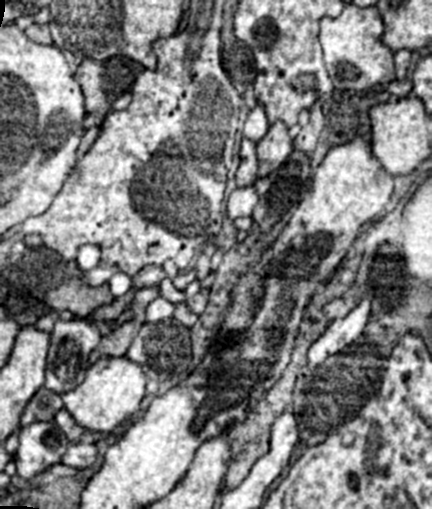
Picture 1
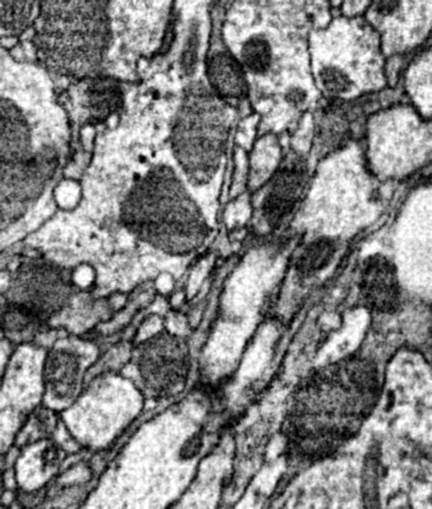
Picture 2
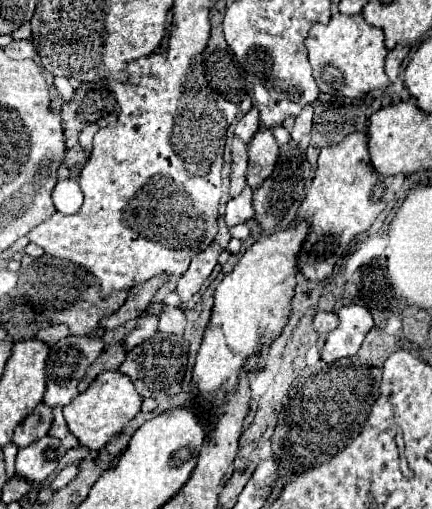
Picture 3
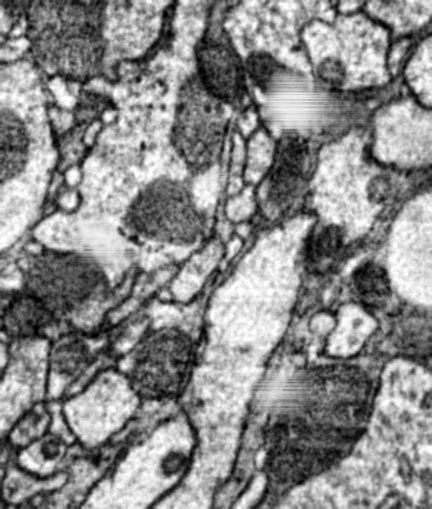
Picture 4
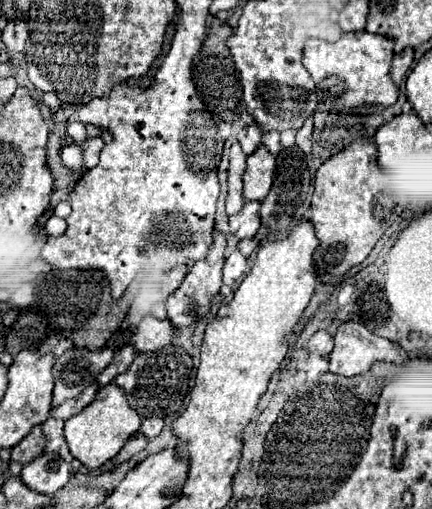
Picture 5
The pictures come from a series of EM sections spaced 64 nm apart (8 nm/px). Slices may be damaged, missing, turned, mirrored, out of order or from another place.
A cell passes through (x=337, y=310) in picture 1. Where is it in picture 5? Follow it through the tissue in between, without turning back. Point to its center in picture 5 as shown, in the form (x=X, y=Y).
(x=322, y=344)

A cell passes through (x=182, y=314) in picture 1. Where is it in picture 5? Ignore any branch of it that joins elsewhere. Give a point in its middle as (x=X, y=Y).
(x=151, y=334)

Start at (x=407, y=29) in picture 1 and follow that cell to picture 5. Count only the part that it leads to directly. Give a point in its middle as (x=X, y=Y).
(x=410, y=16)

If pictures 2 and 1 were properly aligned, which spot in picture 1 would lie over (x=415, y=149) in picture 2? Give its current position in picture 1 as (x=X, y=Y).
(x=423, y=139)

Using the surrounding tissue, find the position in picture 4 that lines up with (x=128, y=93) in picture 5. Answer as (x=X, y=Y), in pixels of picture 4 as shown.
(x=127, y=73)

